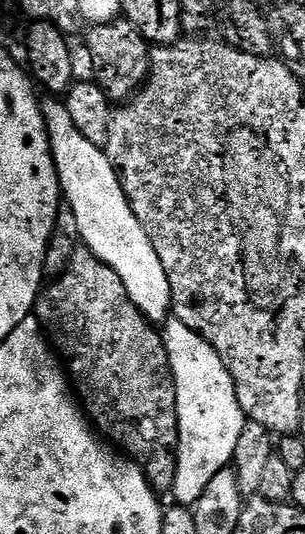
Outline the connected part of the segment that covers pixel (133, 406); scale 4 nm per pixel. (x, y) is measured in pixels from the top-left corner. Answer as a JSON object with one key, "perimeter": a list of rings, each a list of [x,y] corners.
{"perimeter":[[[79,245],[76,253],[72,253],[72,261],[68,261],[66,272],[39,294],[33,314],[42,324],[43,332],[56,348],[57,354],[64,360],[65,370],[76,388],[77,398],[89,422],[115,448],[121,449],[141,467],[155,493],[173,492],[178,460],[178,410],[174,374],[170,368],[165,338],[159,332],[158,335],[154,332],[157,331],[155,324],[146,318],[132,297],[128,297],[124,281],[120,281],[120,277],[116,277],[114,270],[104,265],[100,257],[93,255],[86,246]]]}

